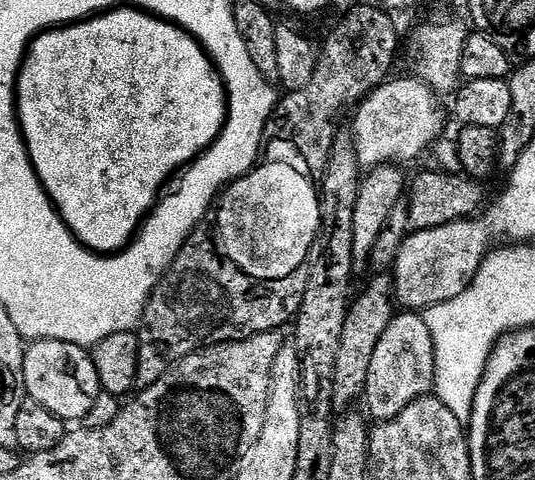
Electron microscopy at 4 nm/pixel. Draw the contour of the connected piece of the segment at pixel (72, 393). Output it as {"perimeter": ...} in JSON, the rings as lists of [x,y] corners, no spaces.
{"perimeter":[[[50,338],[34,341],[25,351],[25,389],[28,397],[43,404],[43,408],[55,412],[55,416],[66,420],[83,420],[87,412],[91,412],[97,397],[103,393],[90,351],[73,342],[60,342]]]}

